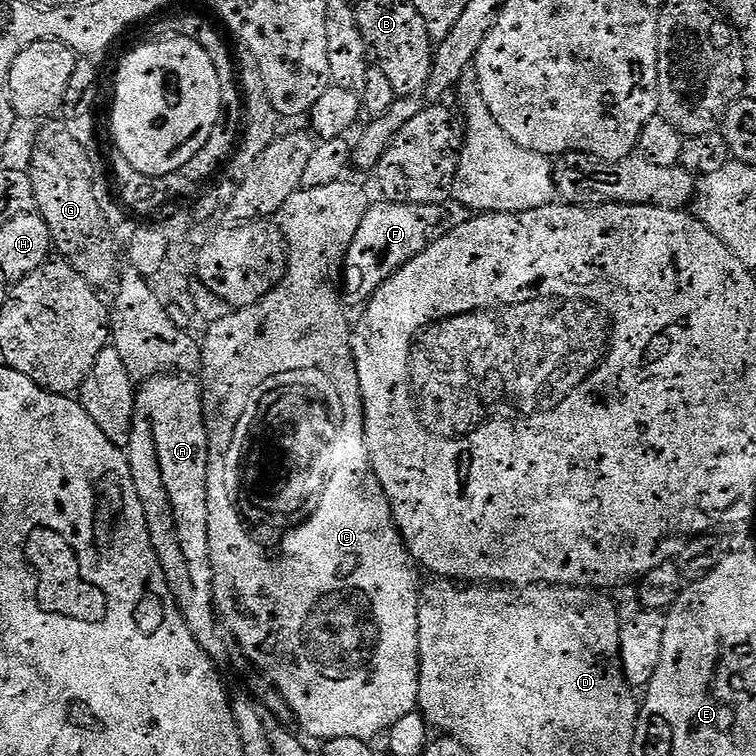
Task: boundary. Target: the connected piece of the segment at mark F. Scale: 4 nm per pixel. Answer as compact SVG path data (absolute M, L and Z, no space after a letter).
M455 198L437 204L403 204L385 199L379 203L369 203L366 218L362 218L358 234L354 234L354 242L350 242L350 250L344 259L338 287L342 303L348 310L363 309L386 278L406 266L410 258L418 258L418 254L438 242L438 238L450 234L450 230L458 230L462 222L470 219L470 209L459 204Z

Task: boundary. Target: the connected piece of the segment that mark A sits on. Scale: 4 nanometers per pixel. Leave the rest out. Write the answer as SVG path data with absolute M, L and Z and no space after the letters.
M188 374L151 376L143 381L138 392L139 399L144 399L143 407L154 430L154 446L158 446L158 466L162 466L162 482L170 497L170 510L175 510L176 504L208 504L208 431L204 421L204 393L201 385L192 380L195 379Z

